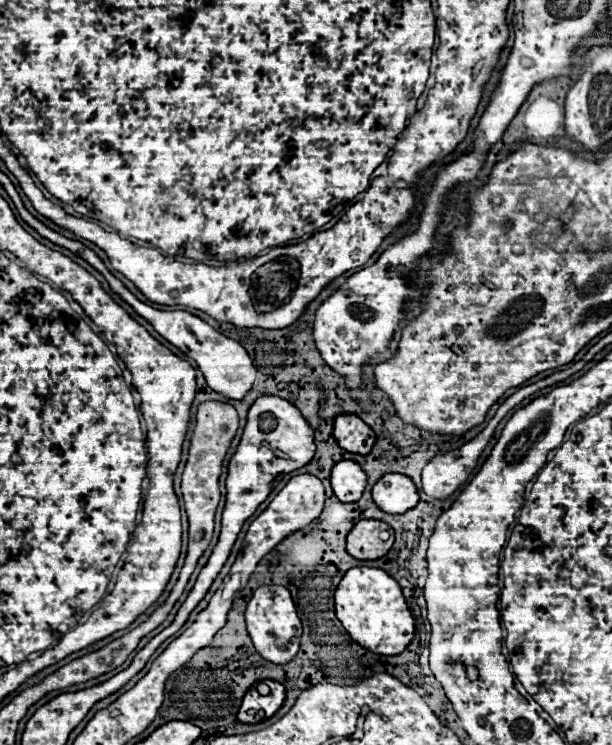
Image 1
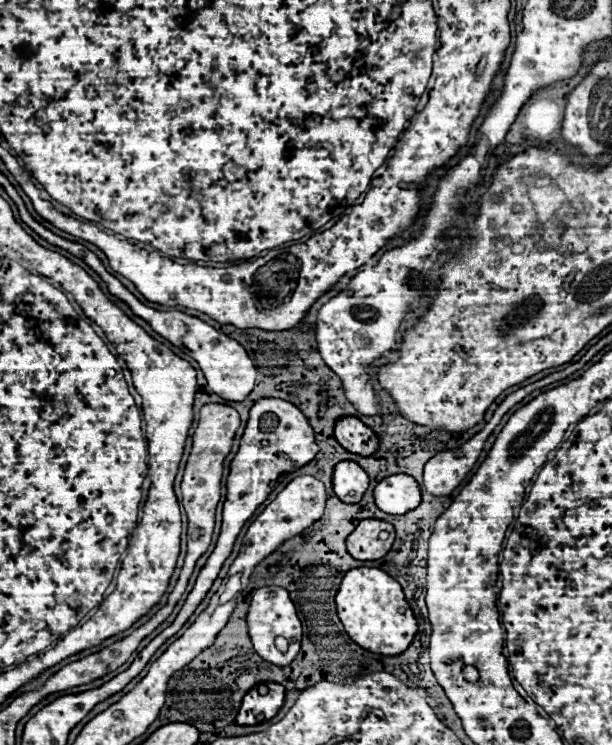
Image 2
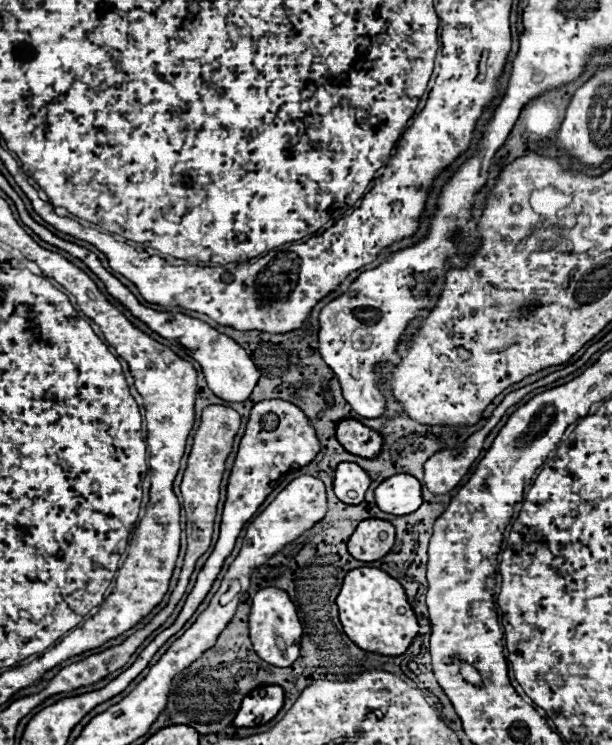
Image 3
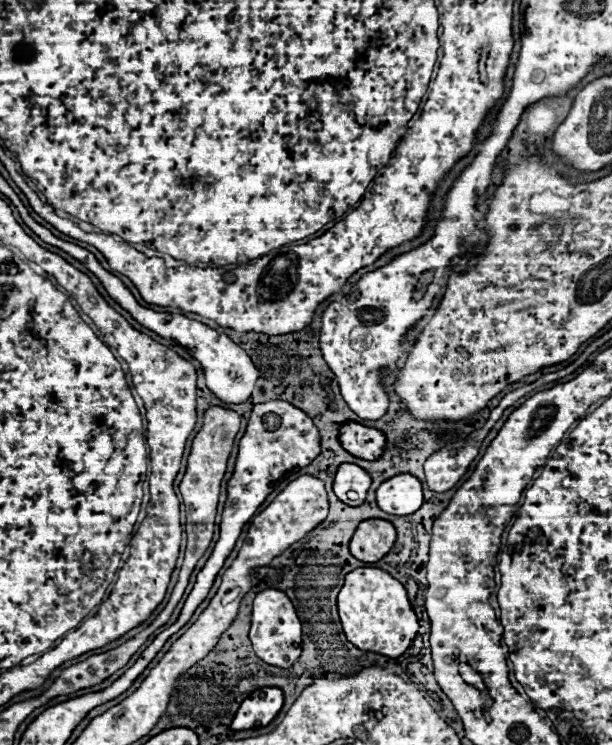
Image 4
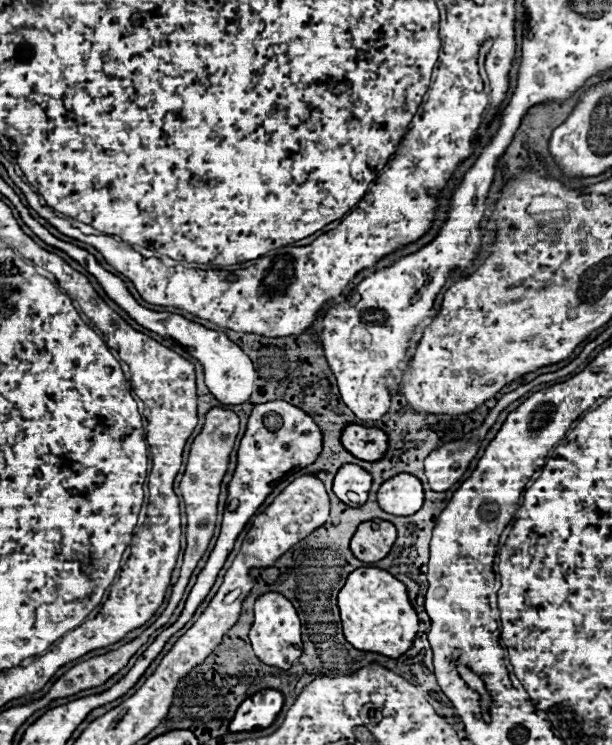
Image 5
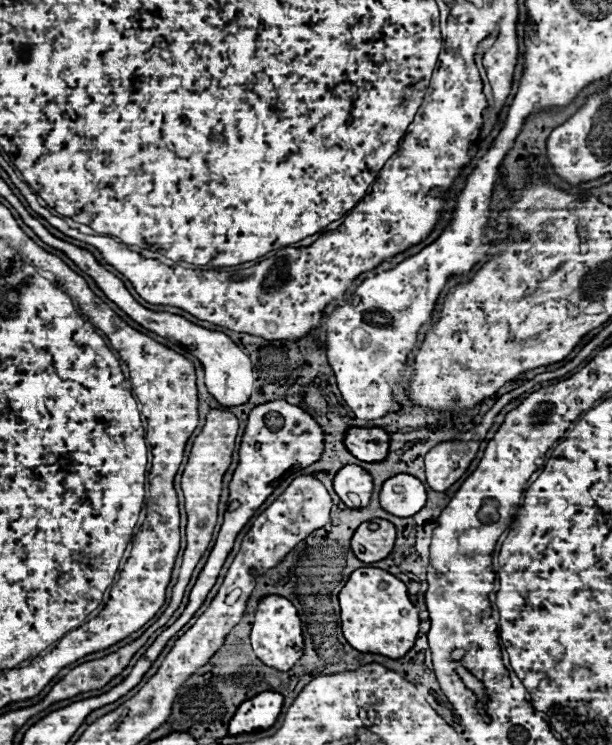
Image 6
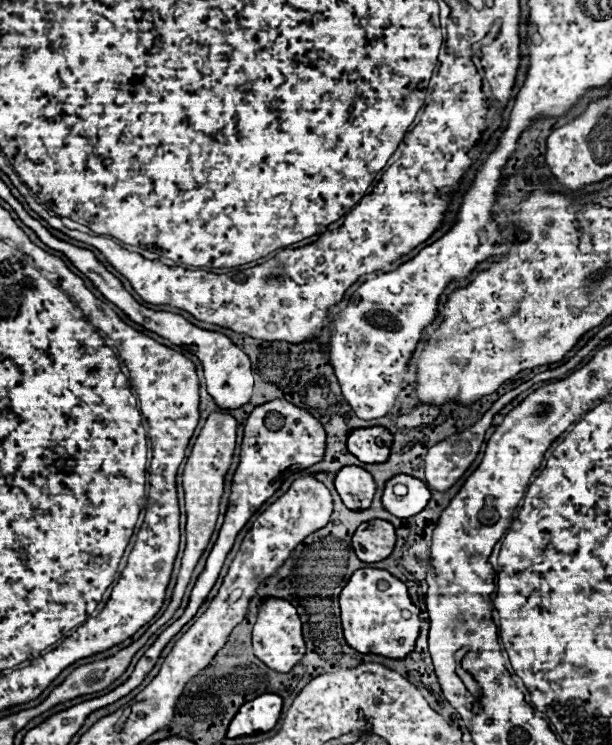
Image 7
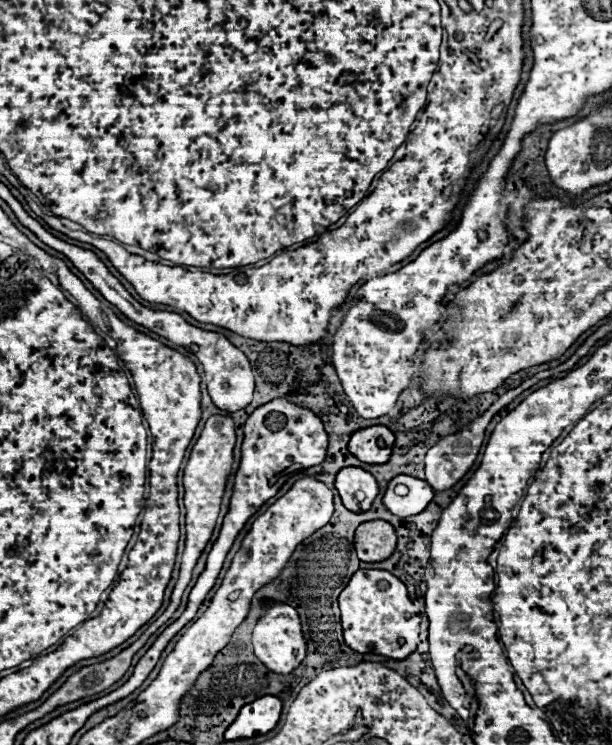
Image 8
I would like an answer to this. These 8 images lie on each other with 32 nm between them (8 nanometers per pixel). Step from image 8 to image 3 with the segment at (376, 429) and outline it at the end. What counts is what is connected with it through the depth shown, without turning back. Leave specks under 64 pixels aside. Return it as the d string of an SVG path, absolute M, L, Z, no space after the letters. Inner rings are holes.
M342 420L338 424L336 438L354 456L376 458L382 450L382 436L358 420Z

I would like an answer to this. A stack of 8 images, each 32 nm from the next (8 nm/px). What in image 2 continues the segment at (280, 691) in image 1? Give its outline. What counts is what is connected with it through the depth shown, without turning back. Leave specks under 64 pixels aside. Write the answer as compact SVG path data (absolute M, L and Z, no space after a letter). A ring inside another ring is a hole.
M268 682L266 686L268 686L268 694L264 696L258 692L258 688L252 688L244 696L236 716L238 726L256 726L278 714L278 710L284 704L284 688L274 682Z

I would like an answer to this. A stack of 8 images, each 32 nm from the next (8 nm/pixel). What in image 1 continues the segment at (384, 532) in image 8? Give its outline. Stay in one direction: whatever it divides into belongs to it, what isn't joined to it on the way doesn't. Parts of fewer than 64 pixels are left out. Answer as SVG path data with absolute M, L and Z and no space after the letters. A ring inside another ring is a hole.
M360 520L354 530L348 534L346 550L358 560L378 560L394 544L394 530L386 522L378 520ZM380 532L390 532L388 540L380 540Z

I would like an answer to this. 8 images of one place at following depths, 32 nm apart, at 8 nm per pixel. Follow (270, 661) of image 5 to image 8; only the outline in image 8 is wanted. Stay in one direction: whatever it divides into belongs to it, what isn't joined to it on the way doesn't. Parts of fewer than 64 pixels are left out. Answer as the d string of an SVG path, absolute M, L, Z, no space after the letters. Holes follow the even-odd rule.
M270 604L264 610L264 616L258 620L254 628L254 654L260 658L260 662L278 674L290 674L304 658L306 658L306 640L300 630L300 618L292 606L286 604Z

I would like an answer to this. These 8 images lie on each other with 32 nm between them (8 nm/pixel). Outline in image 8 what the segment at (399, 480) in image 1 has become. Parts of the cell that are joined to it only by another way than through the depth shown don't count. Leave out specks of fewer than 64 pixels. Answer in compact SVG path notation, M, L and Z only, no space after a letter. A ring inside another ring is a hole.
M400 474L388 484L388 490L384 494L384 504L394 516L406 518L420 514L430 504L432 498L434 498L434 490L426 480ZM396 486L406 486L406 494L396 494Z

